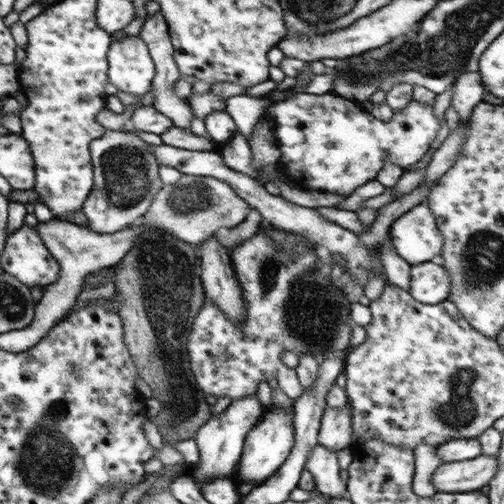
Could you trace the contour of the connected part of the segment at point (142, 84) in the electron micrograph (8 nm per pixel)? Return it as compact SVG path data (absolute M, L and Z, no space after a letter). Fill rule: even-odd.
M127 35L111 43L107 63L109 82L118 90L140 97L151 90L156 64L140 36Z

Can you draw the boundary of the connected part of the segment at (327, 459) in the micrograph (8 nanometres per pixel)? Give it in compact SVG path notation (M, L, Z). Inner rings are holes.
M319 444L310 450L306 457L305 470L314 477L315 490L330 498L349 498L347 484L340 479L336 450L330 450Z

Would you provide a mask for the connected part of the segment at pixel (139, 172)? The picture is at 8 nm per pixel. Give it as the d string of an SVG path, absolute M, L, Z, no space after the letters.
M106 130L102 138L93 140L93 159L96 172L96 186L89 198L85 200L82 208L88 218L88 228L98 234L113 234L131 226L137 219L142 218L149 210L154 195L164 186L159 175L159 162L155 152L149 150L147 144L141 138L130 132Z

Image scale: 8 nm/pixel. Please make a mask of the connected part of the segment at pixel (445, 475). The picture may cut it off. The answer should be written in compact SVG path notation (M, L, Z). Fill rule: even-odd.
M481 454L472 460L443 463L432 474L432 484L438 492L480 491L498 472L498 454Z

